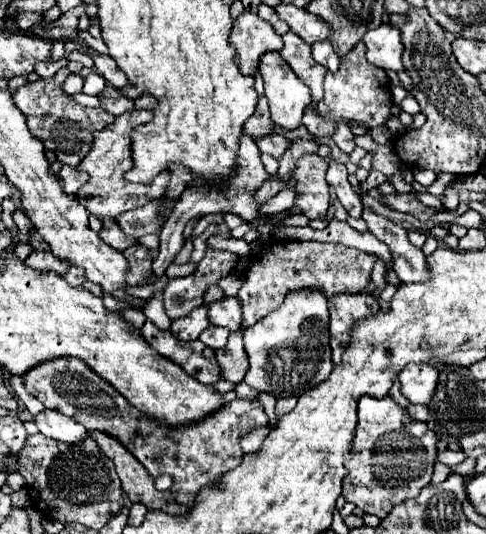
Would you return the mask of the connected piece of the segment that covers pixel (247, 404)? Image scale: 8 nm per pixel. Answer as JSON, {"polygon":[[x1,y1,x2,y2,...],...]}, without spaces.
{"polygon":[[50,359,50,363,40,363,38,367,32,367,30,371,26,371,26,375,22,375,22,383,28,389,28,393,32,393,38,401,42,401,48,409,56,409,62,415,72,417,76,423,84,425,88,431,102,431,102,433,116,437,146,467,146,471,152,477,158,477,164,473,170,475,174,479,170,493,174,495,176,503,184,507,190,507,194,503,196,493,204,485,208,485,222,473,238,467,244,455,238,443,240,435,248,433,254,427,268,425,268,417,258,401,234,399,234,401,224,403,222,411,216,411,214,415,206,415,202,423,188,423,186,427,162,427,162,423,154,423,154,419,146,419,142,411,134,411,134,407,130,407,130,403,126,403,126,399,122,399,122,395,118,395,118,391,114,391,110,383,94,375,94,371,90,371,90,367,86,367,86,363,82,363,80,359]]}

